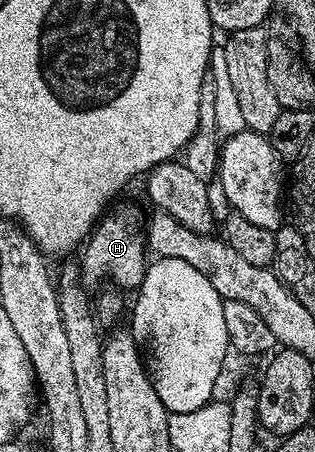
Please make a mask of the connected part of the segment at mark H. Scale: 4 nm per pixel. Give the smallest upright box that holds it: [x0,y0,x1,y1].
[81,208,147,290]

